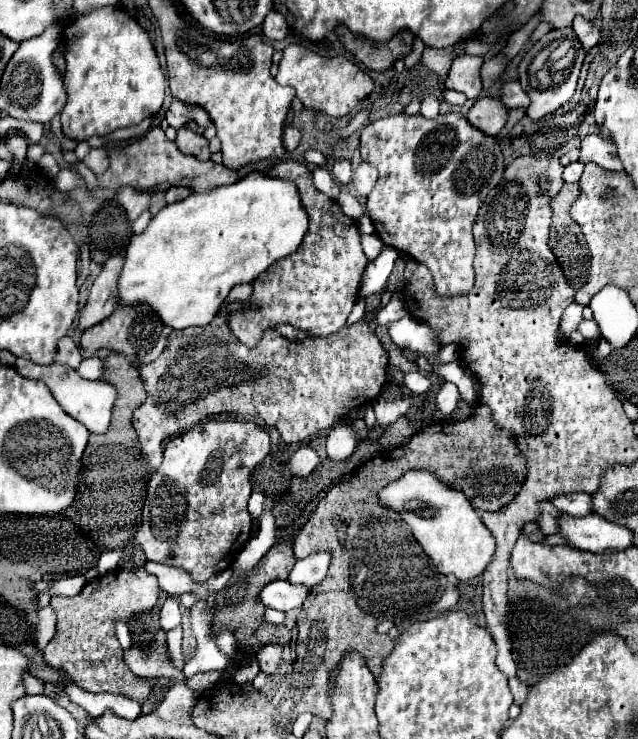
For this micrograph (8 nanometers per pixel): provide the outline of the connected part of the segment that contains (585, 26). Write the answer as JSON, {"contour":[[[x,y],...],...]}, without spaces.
{"contour":[[[580,15],[574,19],[572,29],[574,29],[576,37],[580,39],[580,43],[582,43],[582,47],[584,47],[586,51],[590,51],[590,49],[598,43],[598,39],[600,39],[598,27],[596,27],[592,21],[588,21],[588,19],[580,17]]]}

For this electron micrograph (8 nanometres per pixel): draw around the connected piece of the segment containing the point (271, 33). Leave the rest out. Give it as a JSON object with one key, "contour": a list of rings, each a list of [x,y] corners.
{"contour":[[[270,11],[262,23],[262,33],[268,39],[284,39],[288,35],[286,19],[278,15],[278,11]]]}

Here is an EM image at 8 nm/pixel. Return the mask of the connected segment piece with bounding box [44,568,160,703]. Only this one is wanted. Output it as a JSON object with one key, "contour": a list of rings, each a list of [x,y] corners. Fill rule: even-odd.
{"contour":[[[144,568],[116,570],[97,578],[102,579],[88,581],[76,597],[50,597],[50,607],[56,613],[56,635],[44,649],[44,659],[50,667],[62,667],[62,671],[88,693],[118,693],[144,703],[152,687],[144,679],[138,679],[124,663],[124,651],[118,643],[114,623],[118,619],[130,621],[134,615],[151,610],[159,597],[159,583]]]}

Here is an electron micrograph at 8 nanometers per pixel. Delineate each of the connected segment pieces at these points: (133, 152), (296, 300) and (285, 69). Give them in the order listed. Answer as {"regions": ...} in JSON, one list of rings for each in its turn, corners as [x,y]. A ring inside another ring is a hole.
{"regions":[[[[154,127],[140,141],[128,145],[122,151],[110,153],[110,167],[106,173],[98,175],[100,187],[92,193],[100,199],[112,199],[112,197],[116,197],[116,189],[122,185],[130,185],[136,189],[150,189],[150,187],[156,187],[160,183],[182,185],[182,187],[188,187],[196,193],[204,193],[204,191],[210,191],[214,187],[236,183],[238,179],[240,179],[238,171],[230,171],[224,165],[214,165],[212,161],[198,161],[192,155],[182,155],[178,151],[176,143],[168,141],[160,127]]],[[[292,159],[280,161],[268,171],[268,175],[296,185],[310,221],[298,251],[258,275],[258,279],[252,281],[252,295],[248,303],[244,301],[242,309],[230,317],[232,333],[248,347],[256,347],[266,329],[274,329],[282,323],[312,331],[318,337],[340,331],[358,299],[362,273],[368,263],[360,247],[358,223],[344,217],[340,205],[312,185],[312,171],[306,165]]],[[[288,45],[284,49],[284,57],[278,65],[276,81],[280,85],[294,87],[296,97],[304,103],[306,109],[312,109],[316,113],[324,113],[330,117],[348,115],[374,91],[372,77],[366,71],[362,71],[358,65],[348,61],[346,57],[326,59],[300,45]]]]}

